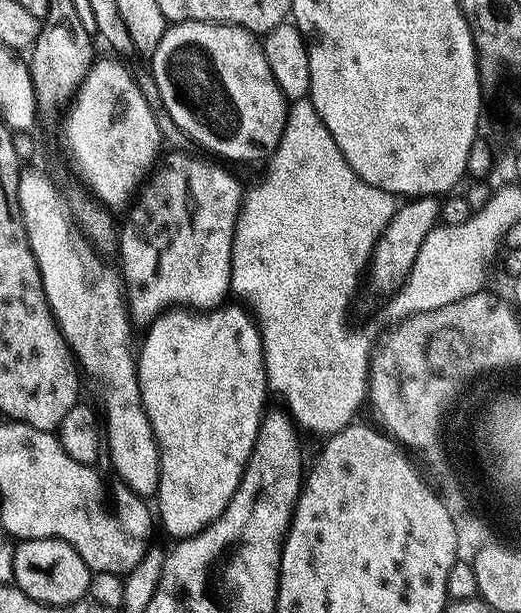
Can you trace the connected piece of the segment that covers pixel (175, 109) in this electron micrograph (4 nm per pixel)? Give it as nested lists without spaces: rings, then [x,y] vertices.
[[[172,23],[161,37],[161,45],[150,55],[149,63],[149,72],[160,90],[162,110],[188,135],[192,144],[200,143],[205,150],[239,163],[266,160],[274,155],[285,130],[289,100],[281,93],[277,81],[273,81],[262,42],[251,32],[231,23]]]

